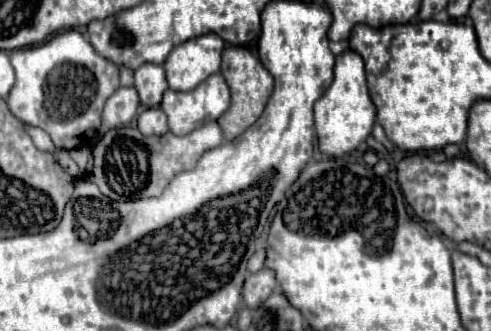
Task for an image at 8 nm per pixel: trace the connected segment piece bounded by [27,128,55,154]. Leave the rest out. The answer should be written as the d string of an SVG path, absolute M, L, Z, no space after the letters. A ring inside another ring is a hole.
M27 128L27 132L31 134L31 140L33 140L33 144L41 150L41 152L55 152L55 144L51 142L51 138L49 138L49 134L45 132L45 130L39 130L39 128Z

